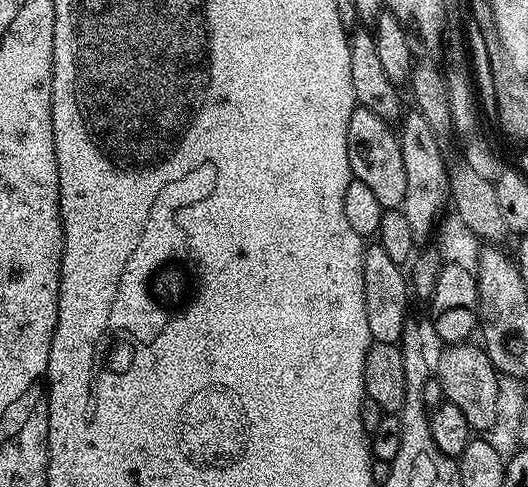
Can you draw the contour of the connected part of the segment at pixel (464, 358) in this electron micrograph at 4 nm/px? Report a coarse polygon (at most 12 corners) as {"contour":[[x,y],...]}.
{"contour":[[478,343],[446,345],[433,376],[483,434],[501,376]]}

